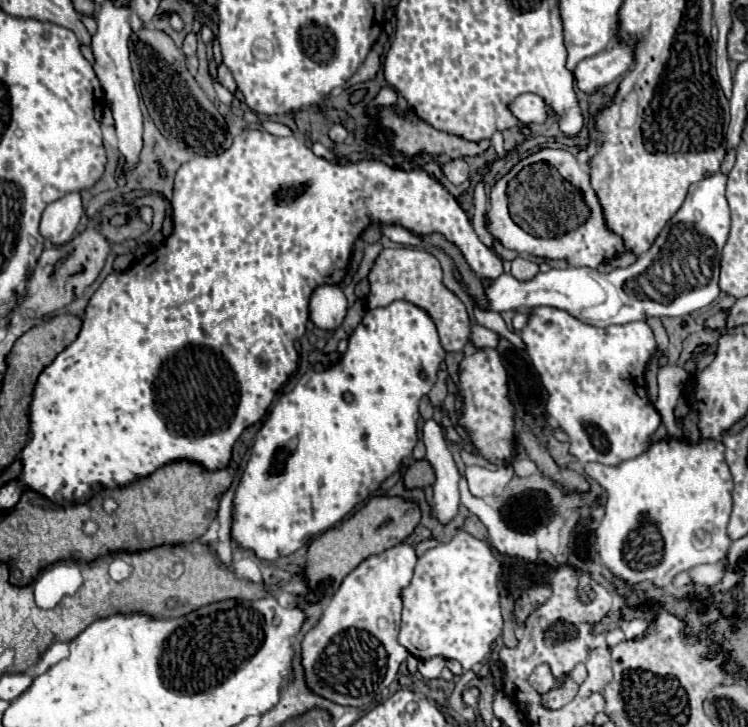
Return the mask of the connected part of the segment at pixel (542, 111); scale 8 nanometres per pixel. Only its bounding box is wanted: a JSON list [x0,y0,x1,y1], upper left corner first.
[509,94,547,124]

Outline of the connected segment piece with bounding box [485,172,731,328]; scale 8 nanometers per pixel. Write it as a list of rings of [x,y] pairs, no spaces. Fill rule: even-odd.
[[[717,172],[691,184],[683,206],[661,230],[655,244],[631,266],[615,268],[609,274],[581,266],[569,266],[563,270],[551,268],[549,272],[539,272],[535,278],[525,282],[513,278],[511,274],[501,274],[485,288],[489,308],[495,312],[505,312],[551,306],[565,310],[585,324],[605,328],[647,318],[679,318],[711,306],[721,294],[721,288],[717,286],[721,272],[721,250],[729,238],[731,226],[729,204],[725,202],[725,182],[727,176]],[[689,268],[693,276],[689,276]]]

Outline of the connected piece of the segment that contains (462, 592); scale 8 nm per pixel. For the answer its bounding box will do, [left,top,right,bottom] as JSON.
[399,530,503,670]

